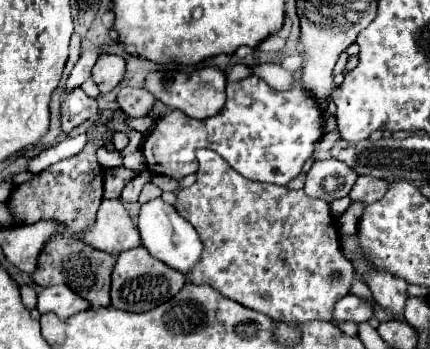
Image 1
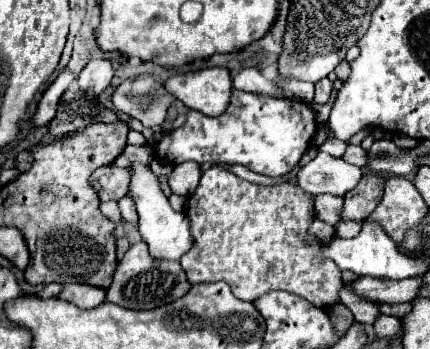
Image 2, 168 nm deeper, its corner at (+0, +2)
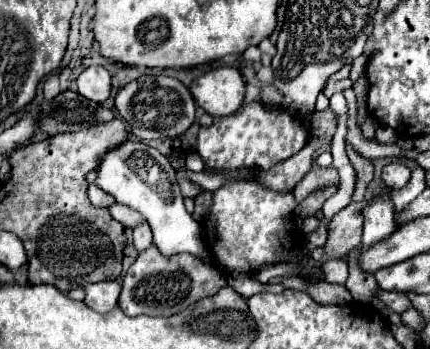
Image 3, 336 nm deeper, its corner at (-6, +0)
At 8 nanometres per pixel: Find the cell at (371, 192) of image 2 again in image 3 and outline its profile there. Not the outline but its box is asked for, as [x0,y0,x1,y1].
[326,200,370,258]

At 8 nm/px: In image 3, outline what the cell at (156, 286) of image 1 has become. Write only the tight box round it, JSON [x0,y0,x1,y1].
[118,244,226,316]

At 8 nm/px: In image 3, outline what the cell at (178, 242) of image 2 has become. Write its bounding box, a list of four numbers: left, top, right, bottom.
[96,140,208,262]

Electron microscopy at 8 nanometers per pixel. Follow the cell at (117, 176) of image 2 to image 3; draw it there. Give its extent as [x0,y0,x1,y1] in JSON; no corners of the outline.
[88,184,116,208]

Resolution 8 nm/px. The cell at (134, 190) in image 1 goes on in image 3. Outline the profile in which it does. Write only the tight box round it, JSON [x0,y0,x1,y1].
[134,222,152,252]

